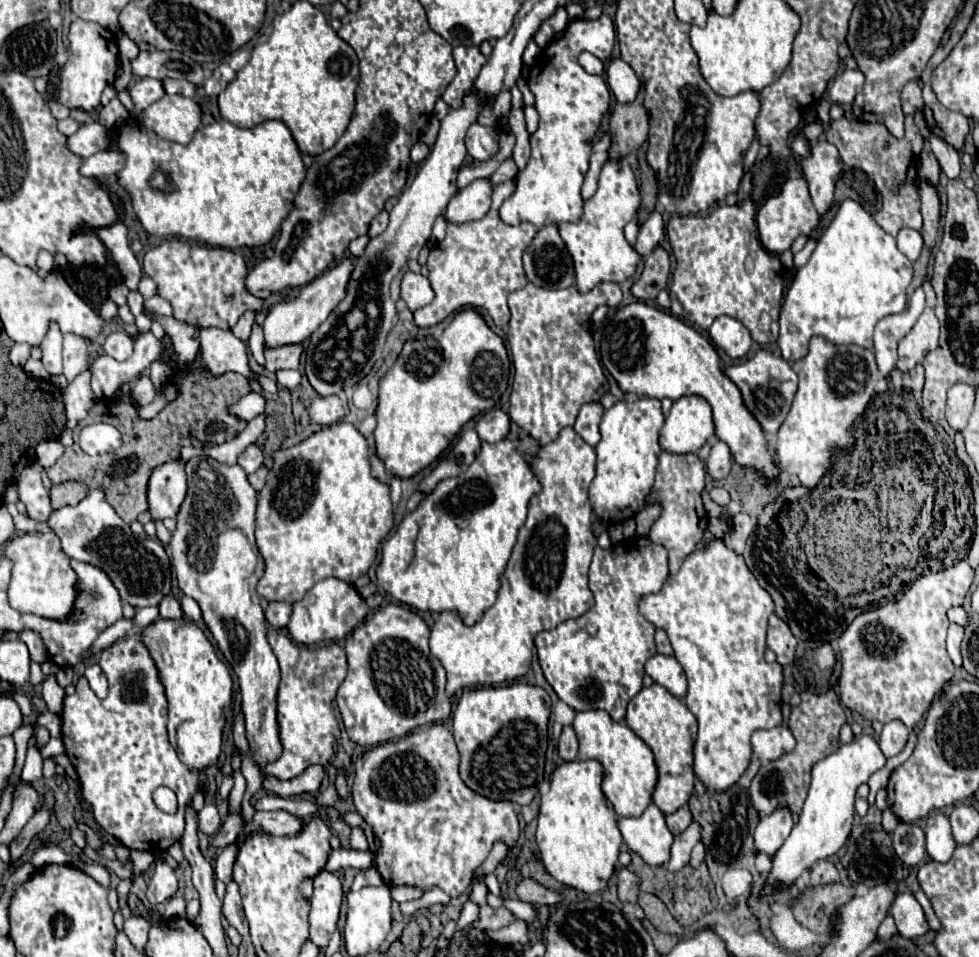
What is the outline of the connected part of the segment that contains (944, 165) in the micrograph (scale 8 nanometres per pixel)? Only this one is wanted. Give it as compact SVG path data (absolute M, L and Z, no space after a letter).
M932 135L930 137L932 143L932 153L936 155L940 169L948 175L948 177L958 177L960 175L960 155L956 149L952 149L948 143L944 143L940 137Z

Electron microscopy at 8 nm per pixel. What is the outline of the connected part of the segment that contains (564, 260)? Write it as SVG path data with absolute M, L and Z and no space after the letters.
M556 225L542 227L524 251L524 271L536 287L566 289L574 283L574 267Z

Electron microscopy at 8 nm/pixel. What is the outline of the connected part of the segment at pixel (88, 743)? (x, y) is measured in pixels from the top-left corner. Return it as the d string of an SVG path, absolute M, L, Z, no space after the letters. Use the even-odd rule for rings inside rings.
M136 631L134 635L126 639L118 639L114 645L104 649L100 653L98 665L102 667L106 679L108 679L108 695L104 699L98 699L94 691L90 689L88 681L80 677L76 683L76 693L72 697L64 699L64 711L62 711L62 741L66 747L66 755L70 763L74 765L82 795L92 803L92 813L98 825L110 835L114 835L124 847L138 849L138 851L166 851L170 845L174 845L182 833L184 833L184 819L186 819L186 807L192 801L194 793L200 789L204 781L204 793L210 791L210 783L204 771L196 771L186 767L174 747L168 741L166 733L166 713L168 713L168 701L164 693L164 685L158 677L158 669L154 659L150 657L146 645L142 643L142 633ZM166 785L178 795L180 809L176 815L168 815L160 811L154 801L152 793L156 787Z

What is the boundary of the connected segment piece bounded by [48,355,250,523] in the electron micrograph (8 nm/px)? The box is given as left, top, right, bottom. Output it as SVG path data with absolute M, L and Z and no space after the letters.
M200 355L190 371L180 371L172 381L180 387L180 395L176 401L168 403L154 419L144 421L136 415L134 405L128 403L114 403L108 405L94 405L88 417L74 429L74 441L78 441L78 433L84 425L96 423L96 415L100 415L104 423L114 425L124 439L124 445L116 453L90 457L86 455L78 443L64 449L64 455L48 469L48 477L56 483L60 481L80 481L92 489L104 489L106 501L114 507L114 511L126 521L134 523L140 513L148 509L146 503L146 483L152 467L168 461L180 459L180 449L186 445L200 447L200 445L220 445L234 439L242 429L246 429L244 421L238 421L228 413L228 407L236 403L240 397L250 393L248 379L236 373L222 375L220 379L212 379L208 375Z

